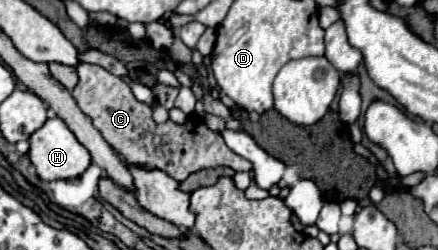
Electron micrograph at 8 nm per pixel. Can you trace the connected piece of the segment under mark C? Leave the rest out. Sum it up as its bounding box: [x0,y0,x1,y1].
[71,64,251,182]

